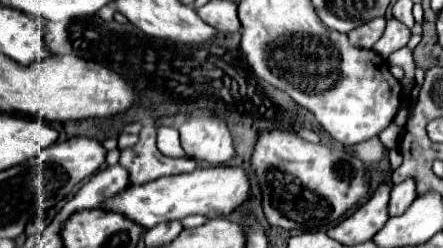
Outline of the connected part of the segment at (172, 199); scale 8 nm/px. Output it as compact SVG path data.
M208 166L196 168L190 174L164 176L144 186L130 186L120 192L114 200L108 200L102 208L116 210L126 218L132 218L144 228L152 228L160 222L182 220L192 214L200 214L206 218L228 216L242 204L250 202L250 176L240 166Z

